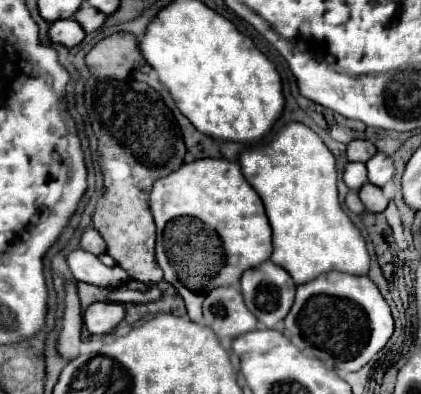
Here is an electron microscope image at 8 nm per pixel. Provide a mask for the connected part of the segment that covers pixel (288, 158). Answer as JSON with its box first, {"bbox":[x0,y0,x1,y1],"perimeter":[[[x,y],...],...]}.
{"bbox":[240,122,370,284],"perimeter":[[[288,122],[284,124],[274,138],[266,146],[248,146],[240,158],[242,174],[248,184],[260,194],[266,214],[272,226],[272,262],[278,262],[284,270],[290,270],[290,276],[296,284],[310,282],[318,274],[326,270],[338,270],[346,274],[368,274],[370,256],[366,250],[366,242],[346,212],[340,208],[338,190],[336,190],[336,162],[332,152],[320,140],[316,132],[312,132],[302,122]]]}

